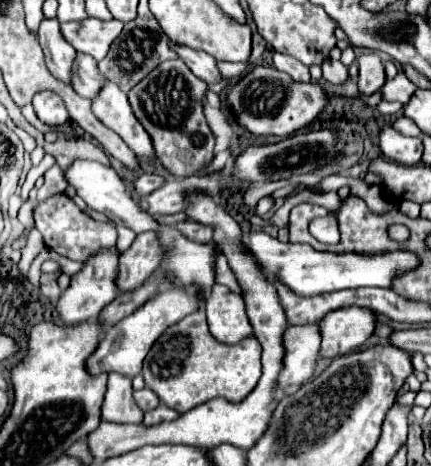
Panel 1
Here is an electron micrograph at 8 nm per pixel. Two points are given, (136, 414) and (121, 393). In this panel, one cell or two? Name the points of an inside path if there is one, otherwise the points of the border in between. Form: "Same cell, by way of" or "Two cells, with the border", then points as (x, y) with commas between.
Same cell, by way of (124, 405)

